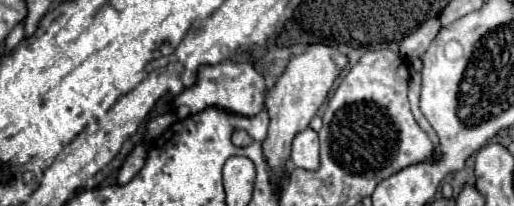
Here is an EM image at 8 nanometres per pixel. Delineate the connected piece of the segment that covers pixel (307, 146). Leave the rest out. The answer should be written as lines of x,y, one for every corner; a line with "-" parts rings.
312,128
300,132
292,142
292,164
304,170
318,168
318,134

